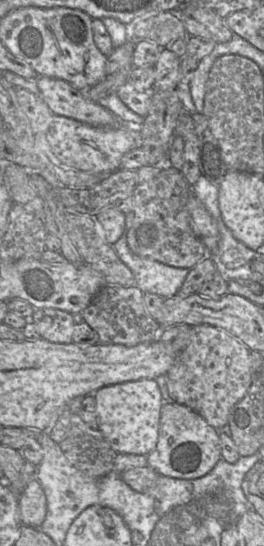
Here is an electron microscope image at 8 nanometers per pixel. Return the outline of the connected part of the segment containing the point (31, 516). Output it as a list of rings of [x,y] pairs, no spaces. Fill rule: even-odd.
[[[37,479],[30,481],[18,496],[18,507],[22,526],[39,529],[47,514],[47,500]]]

